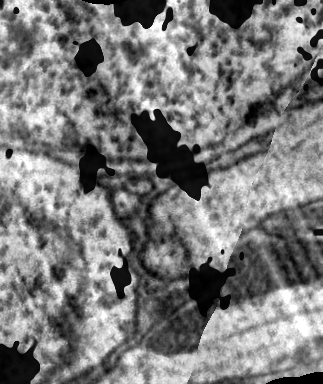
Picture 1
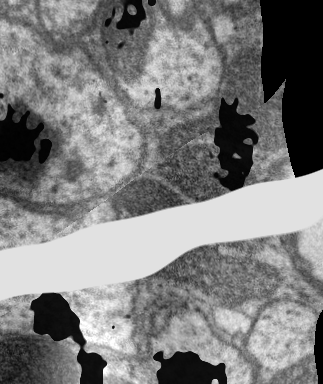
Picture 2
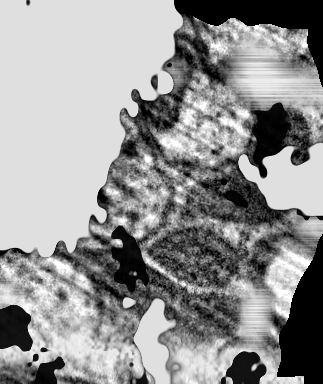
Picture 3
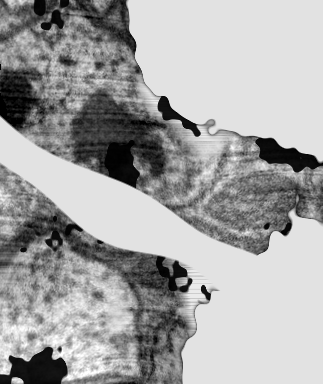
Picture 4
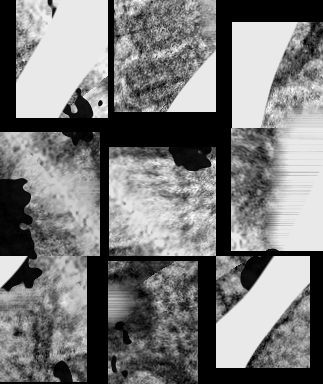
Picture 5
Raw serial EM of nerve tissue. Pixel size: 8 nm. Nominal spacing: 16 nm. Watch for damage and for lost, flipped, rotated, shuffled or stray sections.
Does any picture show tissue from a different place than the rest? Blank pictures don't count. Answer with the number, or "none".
1

